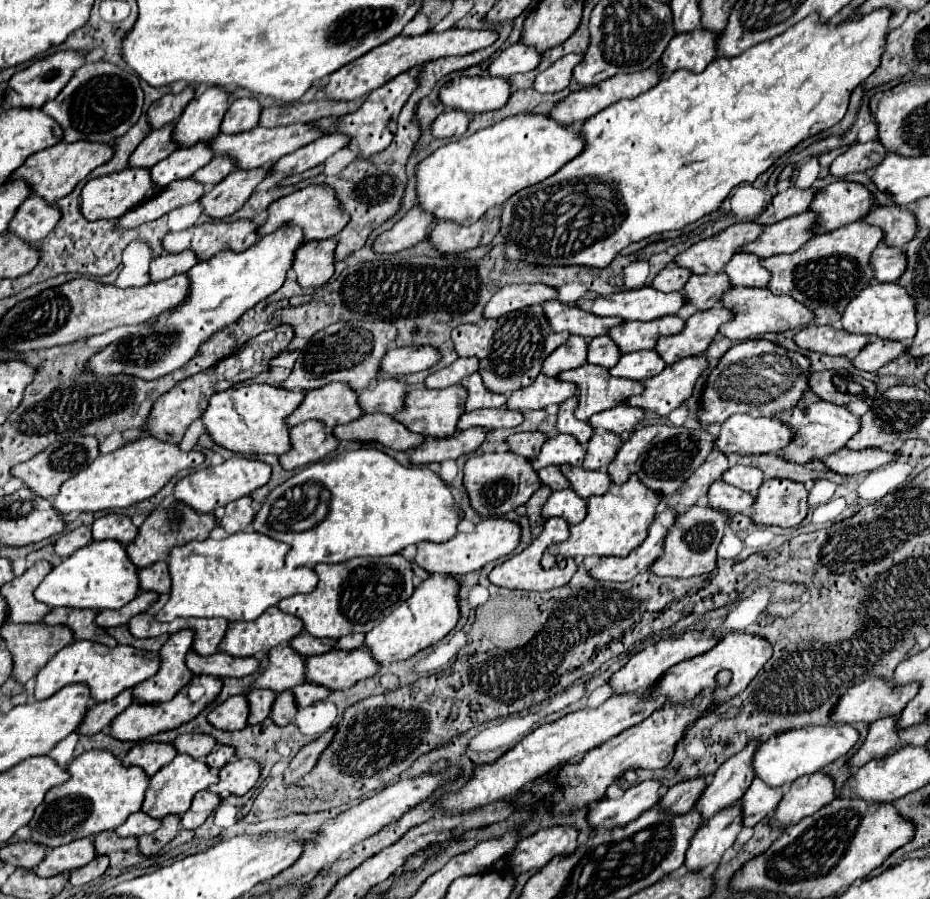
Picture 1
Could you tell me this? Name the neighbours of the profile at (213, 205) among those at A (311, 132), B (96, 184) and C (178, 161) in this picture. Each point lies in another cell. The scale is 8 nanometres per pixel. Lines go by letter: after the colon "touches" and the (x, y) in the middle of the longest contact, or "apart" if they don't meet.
A: touches (252, 168)
B: apart
C: apart

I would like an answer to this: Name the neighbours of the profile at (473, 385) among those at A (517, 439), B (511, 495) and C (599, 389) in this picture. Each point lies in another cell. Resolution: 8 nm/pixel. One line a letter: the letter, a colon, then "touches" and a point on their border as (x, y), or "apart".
A: apart
B: apart
C: apart

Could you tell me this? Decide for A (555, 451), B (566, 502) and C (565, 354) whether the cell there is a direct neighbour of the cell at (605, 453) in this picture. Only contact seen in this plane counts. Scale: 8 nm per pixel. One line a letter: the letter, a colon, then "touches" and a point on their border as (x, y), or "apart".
A: touches (585, 455)
B: apart
C: apart

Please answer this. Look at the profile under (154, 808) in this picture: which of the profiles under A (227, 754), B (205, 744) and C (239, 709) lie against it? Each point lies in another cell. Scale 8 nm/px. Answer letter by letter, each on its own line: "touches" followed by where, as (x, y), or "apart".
A: touches (208, 767)
B: touches (190, 756)
C: apart

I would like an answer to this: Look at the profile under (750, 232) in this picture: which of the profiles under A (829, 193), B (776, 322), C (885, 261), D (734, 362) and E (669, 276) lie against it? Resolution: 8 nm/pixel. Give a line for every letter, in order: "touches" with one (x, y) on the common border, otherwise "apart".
A: apart
B: apart
C: apart
D: apart
E: touches (684, 267)

